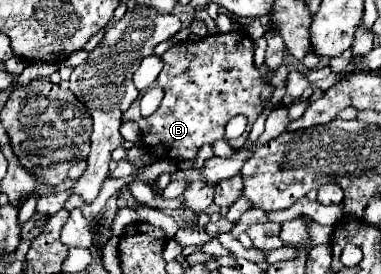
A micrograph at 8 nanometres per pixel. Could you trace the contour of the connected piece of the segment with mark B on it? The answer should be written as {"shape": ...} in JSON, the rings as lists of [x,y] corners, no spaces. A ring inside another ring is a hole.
{"shape":[[[247,31],[217,33],[193,43],[175,43],[161,55],[163,71],[153,83],[153,87],[161,87],[165,91],[161,105],[153,115],[141,117],[141,92],[125,111],[121,121],[133,121],[139,125],[141,145],[147,155],[171,163],[193,159],[201,145],[225,139],[227,121],[239,113],[247,117],[249,123],[245,131],[249,133],[257,115],[263,111],[265,99],[269,99],[273,93],[273,87],[261,79],[253,63],[253,51],[255,43]]]}

